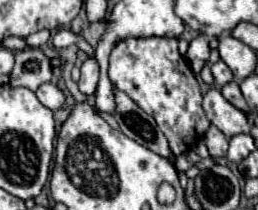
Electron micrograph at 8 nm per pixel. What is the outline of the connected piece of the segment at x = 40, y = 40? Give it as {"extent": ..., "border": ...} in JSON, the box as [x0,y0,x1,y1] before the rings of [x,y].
{"extent":[25,29,51,48],"border":[[[43,29],[37,33],[29,35],[25,40],[29,46],[40,48],[47,44],[50,37],[51,36],[49,35],[49,30]]]}

